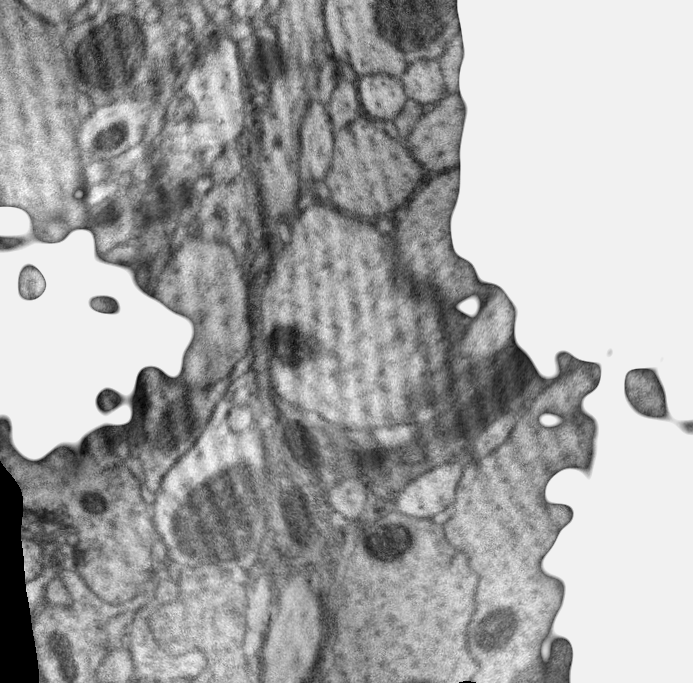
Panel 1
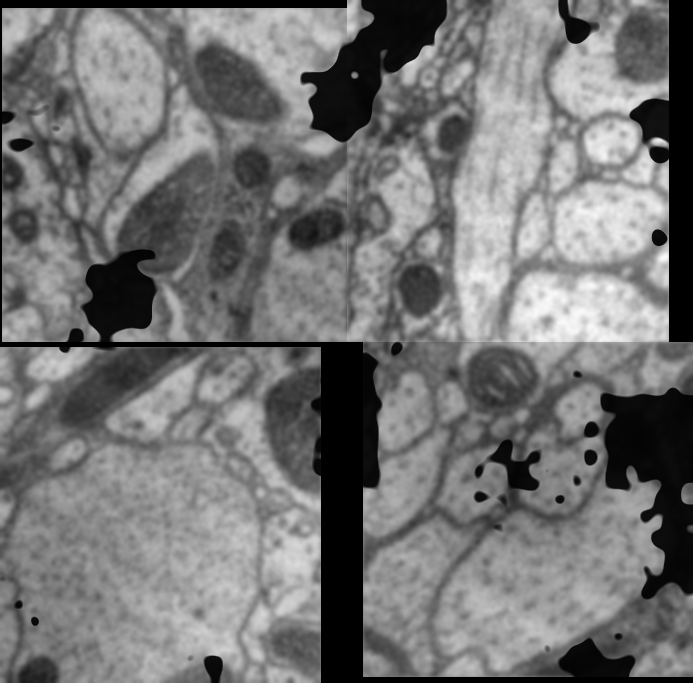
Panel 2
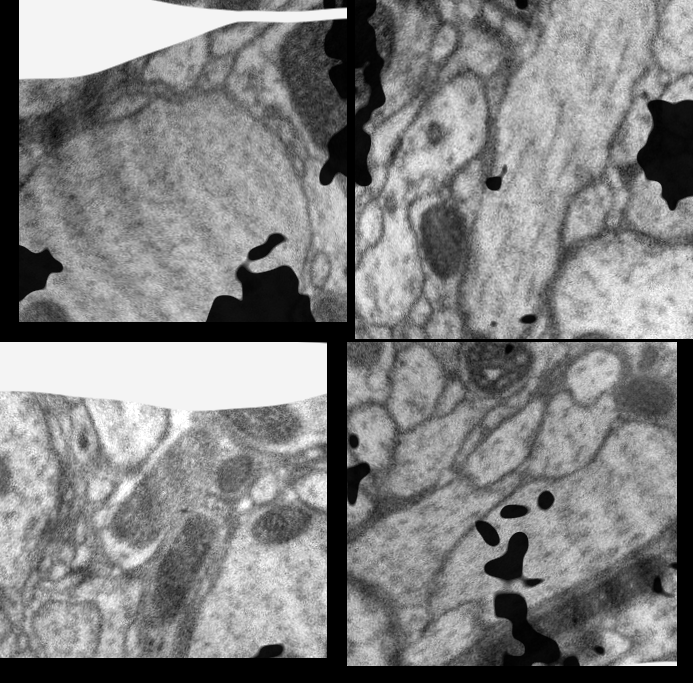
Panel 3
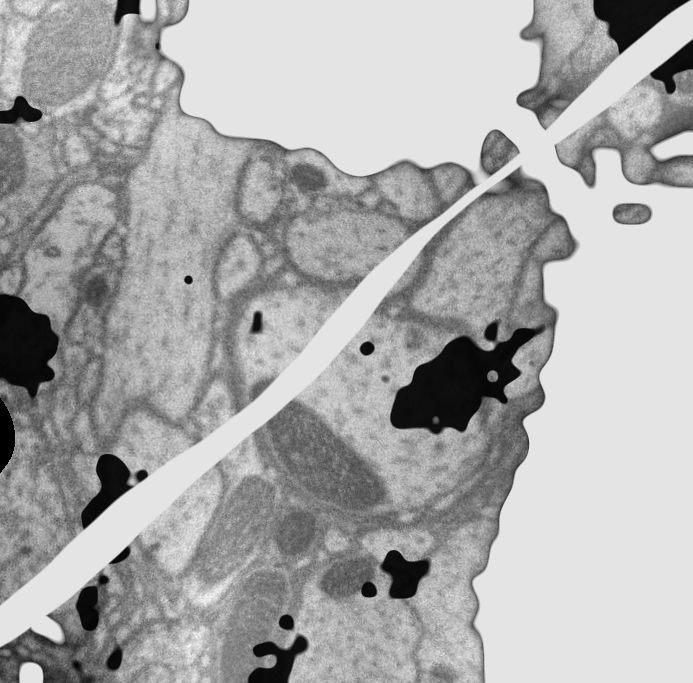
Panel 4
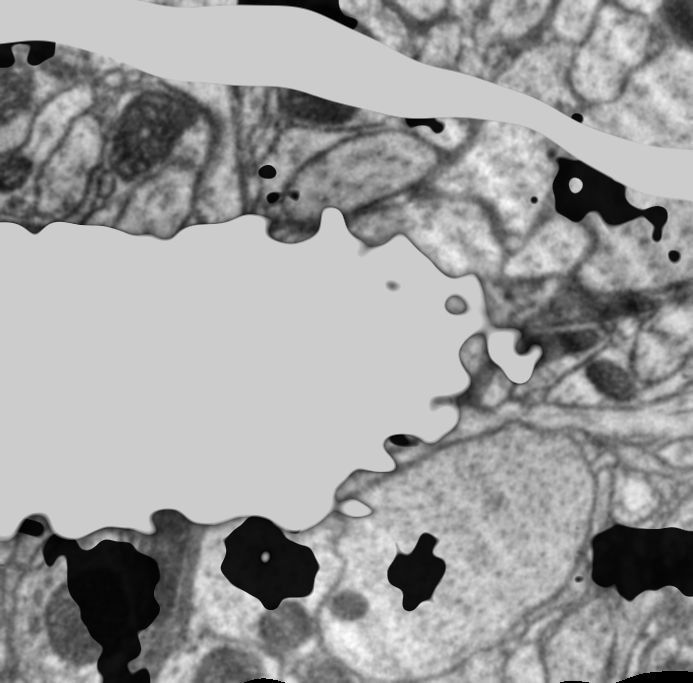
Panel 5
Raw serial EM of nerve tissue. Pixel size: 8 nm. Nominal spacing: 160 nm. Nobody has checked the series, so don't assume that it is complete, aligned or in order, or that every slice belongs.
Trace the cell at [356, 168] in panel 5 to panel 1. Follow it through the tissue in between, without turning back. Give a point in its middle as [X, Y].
[371, 171]

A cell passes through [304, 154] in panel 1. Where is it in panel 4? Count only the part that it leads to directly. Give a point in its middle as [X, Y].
[240, 265]

